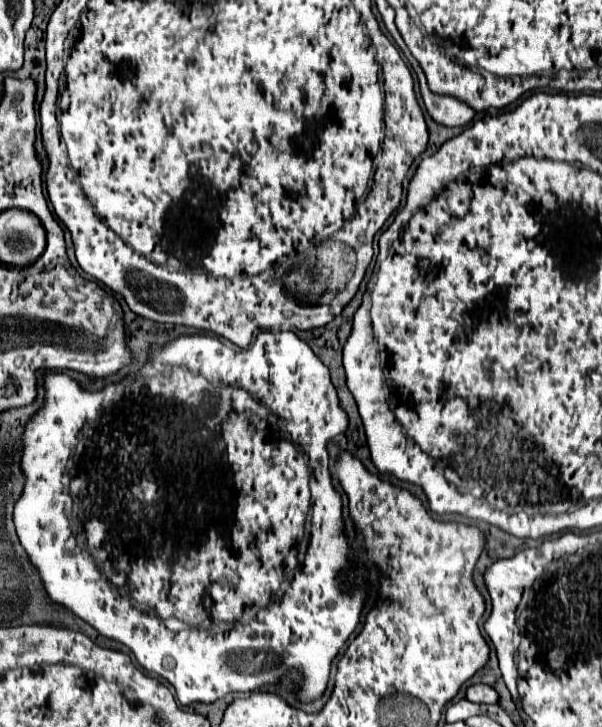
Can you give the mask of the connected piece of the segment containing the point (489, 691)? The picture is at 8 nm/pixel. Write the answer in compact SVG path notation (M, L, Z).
M471 685L467 689L467 699L473 703L499 703L499 693L489 685Z

